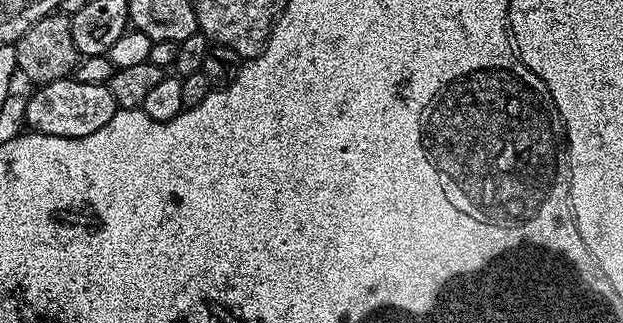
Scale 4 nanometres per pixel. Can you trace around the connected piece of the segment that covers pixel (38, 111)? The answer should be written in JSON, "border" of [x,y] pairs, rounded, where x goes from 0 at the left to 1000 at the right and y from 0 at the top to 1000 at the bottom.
{"border":[[[119,238],[98,251],[67,260],[43,316],[42,390],[51,409],[85,424],[143,424],[143,412],[156,412],[162,387],[175,387],[188,341],[181,313],[181,288],[172,257],[138,260]]]}

